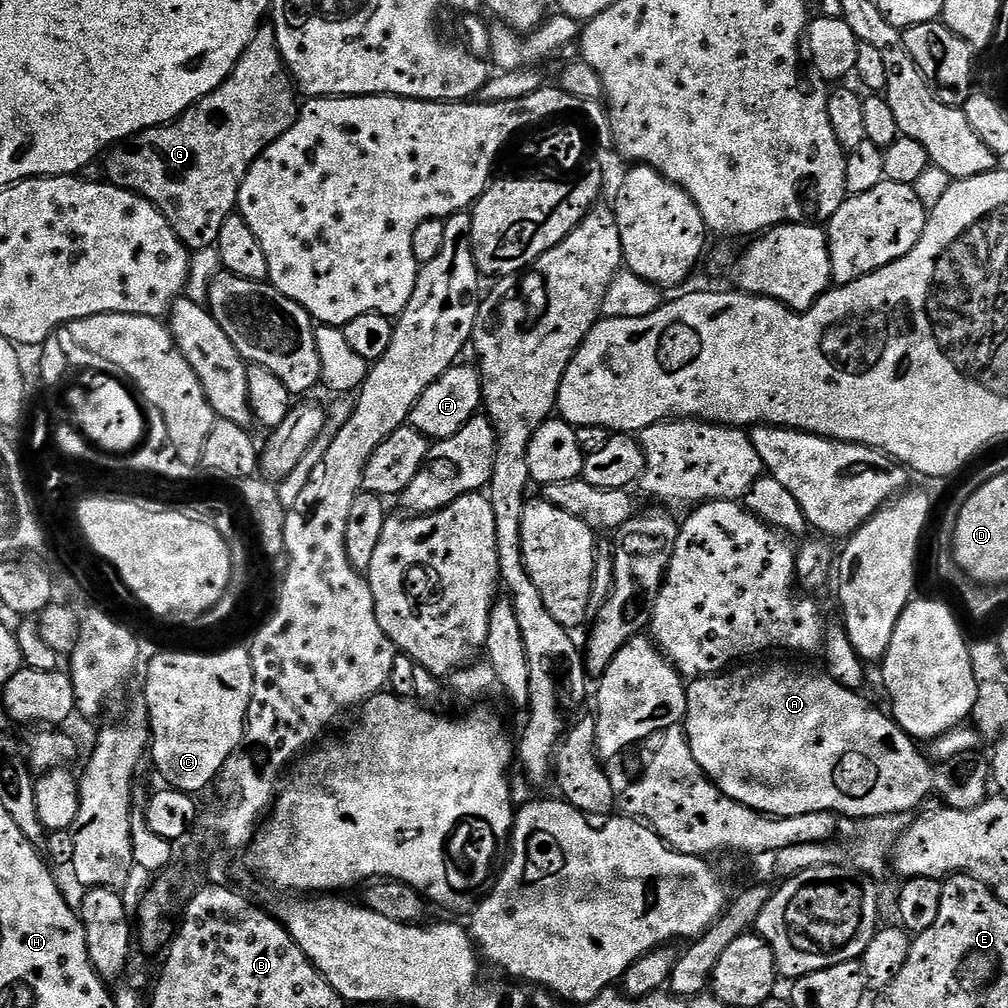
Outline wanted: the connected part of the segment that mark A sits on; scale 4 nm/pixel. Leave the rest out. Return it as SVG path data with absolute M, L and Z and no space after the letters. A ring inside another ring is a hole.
M764 664L761 668L740 668L744 666L736 666L731 670L725 670L714 676L701 676L699 678L693 679L691 683L687 685L688 689L688 705L686 706L686 714L682 721L685 728L685 734L688 736L690 748L693 750L694 758L697 759L698 766L702 768L705 774L731 799L738 801L738 803L745 804L748 807L752 807L754 811L763 812L768 816L792 816L792 815L802 815L802 814L812 814L815 811L830 811L835 812L840 818L851 818L854 820L864 820L867 816L889 816L890 814L898 814L903 812L905 814L911 813L911 808L919 809L920 803L923 800L928 800L932 795L941 796L943 803L949 808L973 808L981 804L983 800L987 800L990 795L990 773L989 773L989 761L983 756L980 757L981 753L979 751L967 752L961 756L955 756L954 759L947 762L936 762L933 763L927 755L924 756L919 752L917 741L913 740L912 737L908 736L896 725L895 720L892 719L891 715L887 711L879 712L874 705L868 700L863 700L860 697L861 693L859 691L847 688L839 684L834 678L830 678L823 671L820 672L803 672L800 668L791 668L788 664Z

